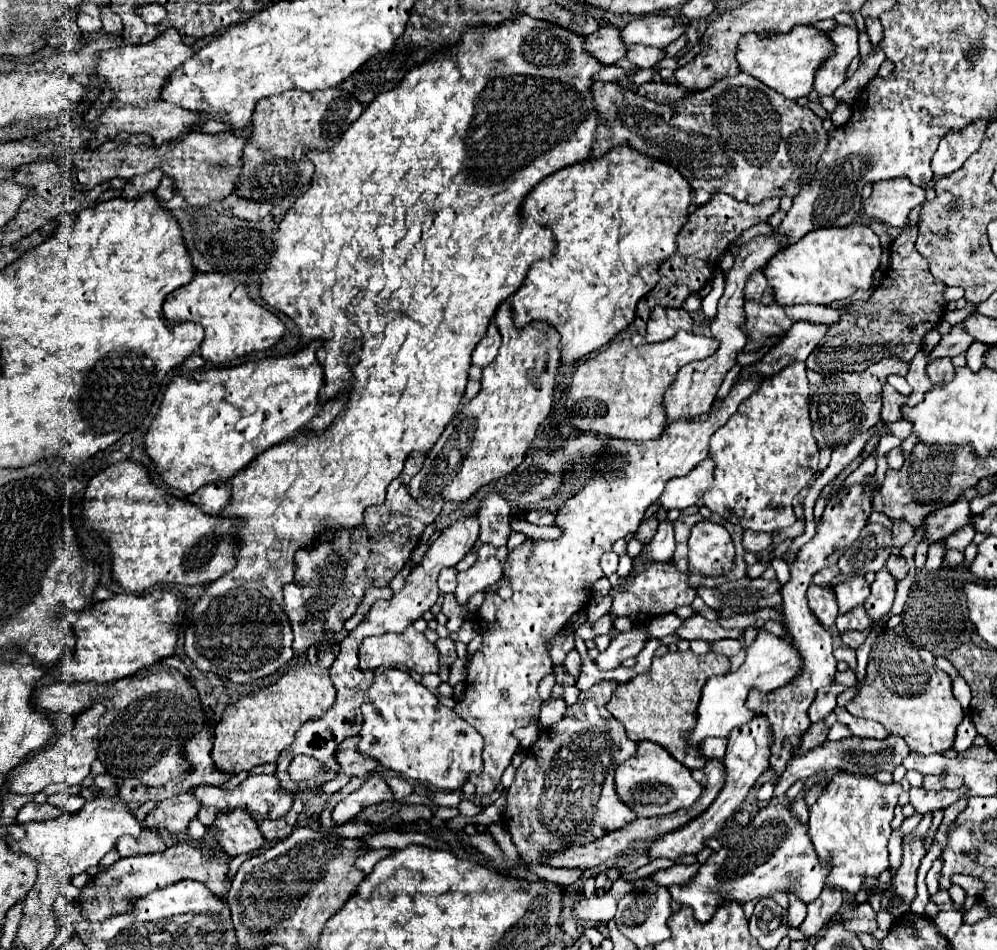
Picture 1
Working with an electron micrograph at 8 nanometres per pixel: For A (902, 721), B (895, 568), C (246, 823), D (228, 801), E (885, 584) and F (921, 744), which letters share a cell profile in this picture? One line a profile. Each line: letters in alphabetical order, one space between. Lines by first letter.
A F
B
C
D
E

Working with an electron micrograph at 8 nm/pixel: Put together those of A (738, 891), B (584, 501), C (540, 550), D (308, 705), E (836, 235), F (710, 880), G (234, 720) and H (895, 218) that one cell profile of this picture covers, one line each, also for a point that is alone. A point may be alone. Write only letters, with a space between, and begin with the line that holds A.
A F
B C
D G
E
H

